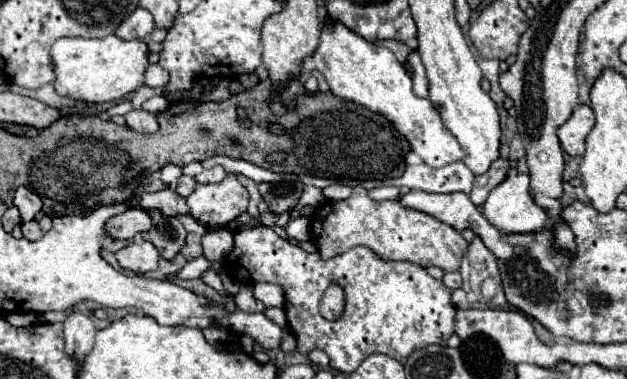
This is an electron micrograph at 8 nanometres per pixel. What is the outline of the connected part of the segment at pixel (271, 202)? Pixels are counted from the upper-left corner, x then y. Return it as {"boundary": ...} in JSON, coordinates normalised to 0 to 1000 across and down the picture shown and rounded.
{"boundary":[[[480,480],[413,485],[413,507],[435,565],[451,565],[451,559],[467,554],[483,512],[483,496],[486,491]]]}

